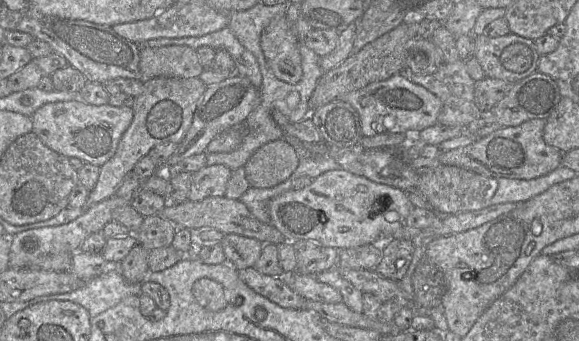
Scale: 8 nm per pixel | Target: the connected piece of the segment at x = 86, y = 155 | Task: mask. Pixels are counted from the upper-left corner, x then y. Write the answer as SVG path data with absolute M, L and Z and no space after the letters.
M81 99L50 102L31 116L32 131L50 149L66 157L77 157L100 167L115 153L122 134L133 119L133 109L110 104L91 105Z

